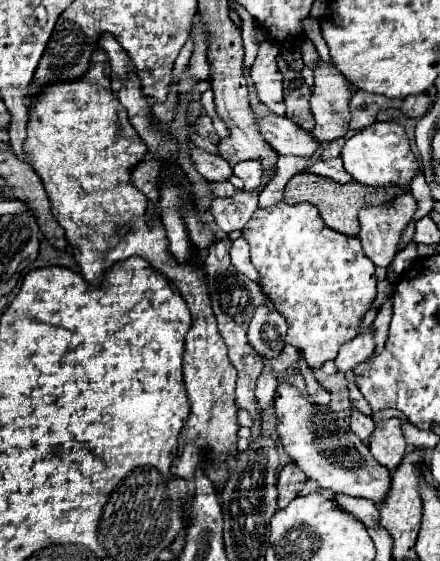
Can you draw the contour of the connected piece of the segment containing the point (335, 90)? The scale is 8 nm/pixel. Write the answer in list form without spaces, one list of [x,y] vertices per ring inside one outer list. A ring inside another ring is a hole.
[[[320,63],[314,71],[314,87],[310,101],[316,121],[312,137],[316,141],[332,141],[346,135],[350,121],[350,97],[352,93],[346,87],[346,79],[330,65]]]

